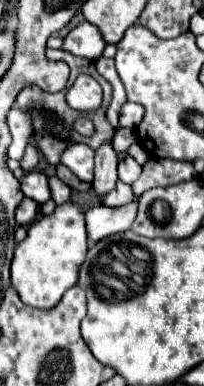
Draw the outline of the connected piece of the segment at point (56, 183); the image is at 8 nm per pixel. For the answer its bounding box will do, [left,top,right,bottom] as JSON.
[50,177,72,205]

